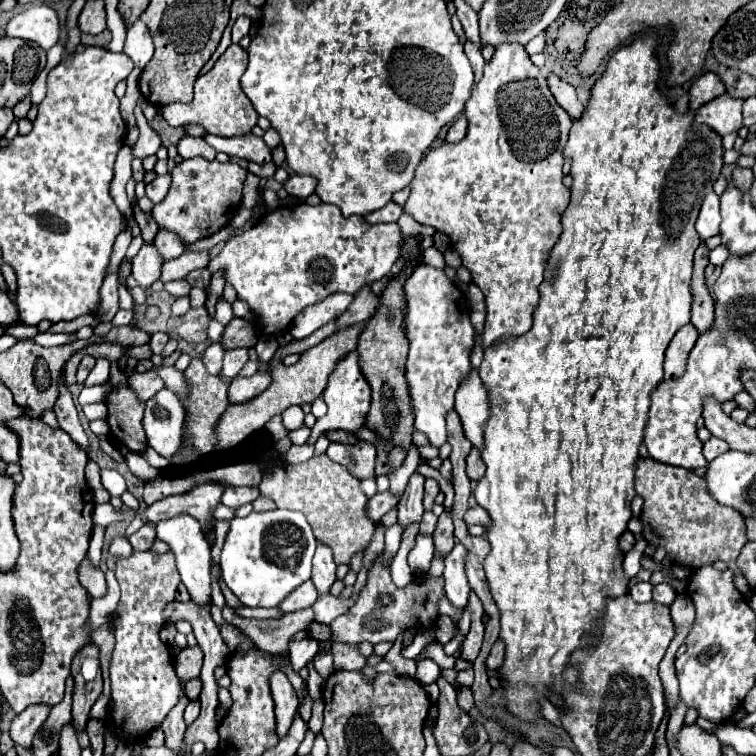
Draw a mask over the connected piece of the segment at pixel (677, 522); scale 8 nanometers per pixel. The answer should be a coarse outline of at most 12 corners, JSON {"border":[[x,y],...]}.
{"border":[[640,458],[642,534],[674,564],[736,558],[744,516],[712,500],[704,478]]}

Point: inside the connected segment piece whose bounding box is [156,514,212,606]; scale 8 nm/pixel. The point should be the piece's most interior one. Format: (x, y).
(183, 534)

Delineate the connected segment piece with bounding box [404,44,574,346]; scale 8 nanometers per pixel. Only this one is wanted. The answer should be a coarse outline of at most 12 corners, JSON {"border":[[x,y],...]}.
{"border":[[520,44],[428,152],[404,210],[522,336],[570,200],[574,120]]}

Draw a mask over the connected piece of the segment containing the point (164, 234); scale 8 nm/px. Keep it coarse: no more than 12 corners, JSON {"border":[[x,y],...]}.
{"border":[[158,228],[154,246],[164,260],[184,252],[182,240],[166,228]]}

